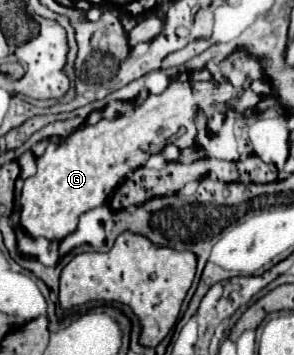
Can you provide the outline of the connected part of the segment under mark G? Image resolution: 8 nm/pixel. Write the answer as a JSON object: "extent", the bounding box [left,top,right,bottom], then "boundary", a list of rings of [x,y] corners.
{"extent":[21,78,261,240],"boundary":[[[215,78],[207,82],[173,80],[163,94],[147,96],[129,116],[119,114],[113,120],[85,124],[67,138],[51,140],[45,154],[37,158],[37,174],[23,184],[21,224],[33,238],[63,240],[75,232],[79,216],[101,206],[127,172],[145,166],[149,152],[161,152],[169,144],[175,144],[179,150],[193,148],[199,112],[203,112],[205,118],[211,118],[213,112],[253,112],[261,94],[251,88],[251,82],[251,78],[245,78],[243,86],[235,88],[229,80],[217,82]]]}

